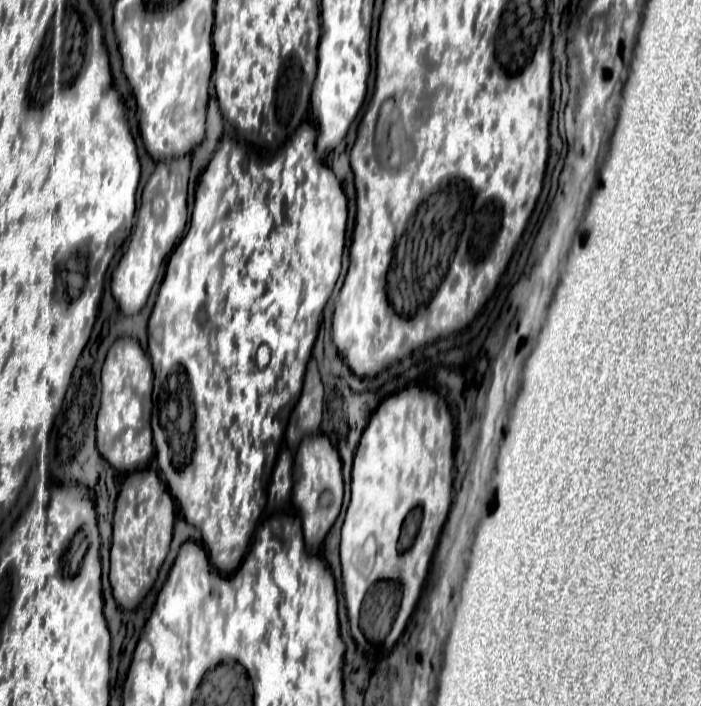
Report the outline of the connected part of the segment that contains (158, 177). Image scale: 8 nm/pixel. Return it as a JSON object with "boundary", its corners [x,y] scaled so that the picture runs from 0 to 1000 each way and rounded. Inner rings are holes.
{"boundary":[[[262,220],[243,231],[237,228],[225,231],[205,265],[194,327],[188,330],[183,353],[177,356],[160,390],[160,418],[177,449],[188,449],[203,441],[220,401],[231,390],[240,361],[254,347],[262,330],[268,313],[268,296],[265,296],[268,248],[271,248],[271,222]]]}

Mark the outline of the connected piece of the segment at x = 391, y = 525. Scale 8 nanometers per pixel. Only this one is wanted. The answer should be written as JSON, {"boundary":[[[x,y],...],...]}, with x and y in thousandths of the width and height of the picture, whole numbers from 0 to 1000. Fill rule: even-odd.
{"boundary":[[[582,548],[551,565],[536,585],[525,596],[525,608],[519,608],[508,647],[505,647],[505,664],[502,664],[502,707],[496,715],[494,738],[488,744],[488,766],[485,766],[485,792],[488,792],[488,834],[494,846],[496,860],[496,877],[499,877],[499,894],[505,908],[519,919],[531,922],[531,914],[522,908],[522,902],[514,894],[514,860],[528,837],[539,823],[571,823],[573,831],[585,834],[585,871],[596,854],[602,826],[611,814],[613,792],[622,778],[628,752],[633,746],[633,738],[642,724],[645,712],[645,661],[648,661],[648,601],[646,591],[639,585],[639,576],[633,565],[628,565],[619,554],[605,554],[599,548]],[[588,721],[602,721],[602,741],[599,752],[593,758],[591,775],[585,780],[585,789],[568,786],[565,769],[571,761],[573,741],[579,729]]]}

